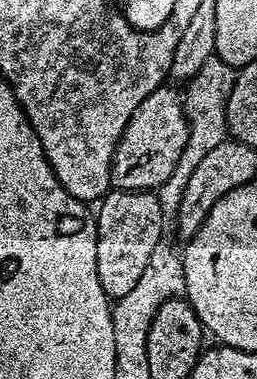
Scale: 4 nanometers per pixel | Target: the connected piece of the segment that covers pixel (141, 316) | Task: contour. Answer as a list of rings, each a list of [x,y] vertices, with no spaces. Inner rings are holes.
[[[213,55],[207,59],[205,66],[201,66],[201,70],[197,70],[195,76],[186,81],[185,91],[182,93],[183,109],[187,111],[185,150],[181,158],[177,158],[177,166],[173,166],[173,174],[169,174],[166,182],[157,189],[163,232],[158,238],[157,245],[153,246],[149,263],[145,266],[140,281],[133,286],[132,290],[129,290],[128,294],[114,301],[119,312],[123,312],[123,332],[127,332],[127,320],[131,320],[131,324],[139,324],[139,328],[149,328],[161,305],[167,300],[180,297],[186,291],[182,253],[179,246],[175,244],[174,236],[179,205],[181,205],[186,182],[192,177],[193,170],[200,165],[201,158],[204,158],[209,150],[216,149],[219,142],[228,139],[227,103],[229,94],[233,90],[235,73],[236,69],[226,64],[220,56]],[[127,312],[131,312],[131,316],[127,316]]]

